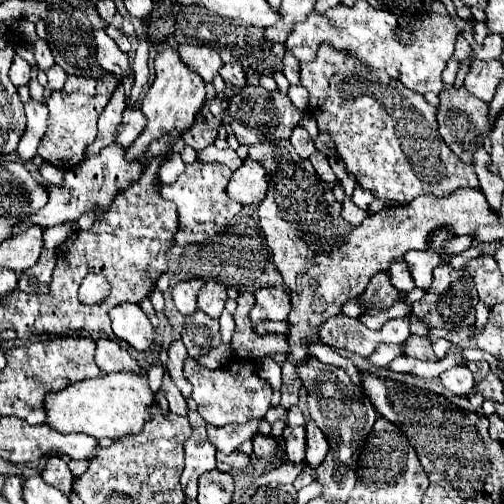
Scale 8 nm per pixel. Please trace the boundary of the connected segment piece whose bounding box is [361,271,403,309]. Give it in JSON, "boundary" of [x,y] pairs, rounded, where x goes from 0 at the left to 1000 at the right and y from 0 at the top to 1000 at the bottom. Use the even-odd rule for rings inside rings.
{"boundary":[[[748,542],[744,550],[736,550],[724,581],[716,585],[716,597],[724,605],[724,613],[732,609],[776,609],[788,601],[788,593],[796,589],[800,581],[788,577],[772,558],[768,558],[768,542]]]}

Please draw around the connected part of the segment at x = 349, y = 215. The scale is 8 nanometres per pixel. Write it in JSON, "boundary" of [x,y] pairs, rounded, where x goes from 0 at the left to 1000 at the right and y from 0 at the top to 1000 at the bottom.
{"boundary":[[[685,391],[681,395],[681,431],[700,442],[700,446],[712,446],[712,438],[720,438],[724,431],[732,431],[732,423],[724,415],[712,415],[696,391]]]}

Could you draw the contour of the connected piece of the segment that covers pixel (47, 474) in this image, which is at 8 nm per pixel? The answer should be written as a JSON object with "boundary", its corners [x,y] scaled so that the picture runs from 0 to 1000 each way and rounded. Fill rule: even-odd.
{"boundary":[[[97,911],[93,927],[81,938],[85,954],[93,962],[105,962],[109,970],[117,970],[129,982],[141,982],[141,966],[145,966],[145,938],[137,935],[133,919],[121,911]]]}

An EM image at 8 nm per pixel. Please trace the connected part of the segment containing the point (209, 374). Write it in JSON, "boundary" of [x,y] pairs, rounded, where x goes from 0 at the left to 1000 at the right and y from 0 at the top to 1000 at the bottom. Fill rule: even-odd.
{"boundary":[[[367,712],[363,724],[371,756],[383,764],[383,792],[395,804],[399,827],[415,843],[454,843],[454,839],[490,839],[514,827],[526,827],[538,804],[538,764],[510,744],[510,728],[494,712],[458,712],[446,728],[411,732],[383,712]]]}

